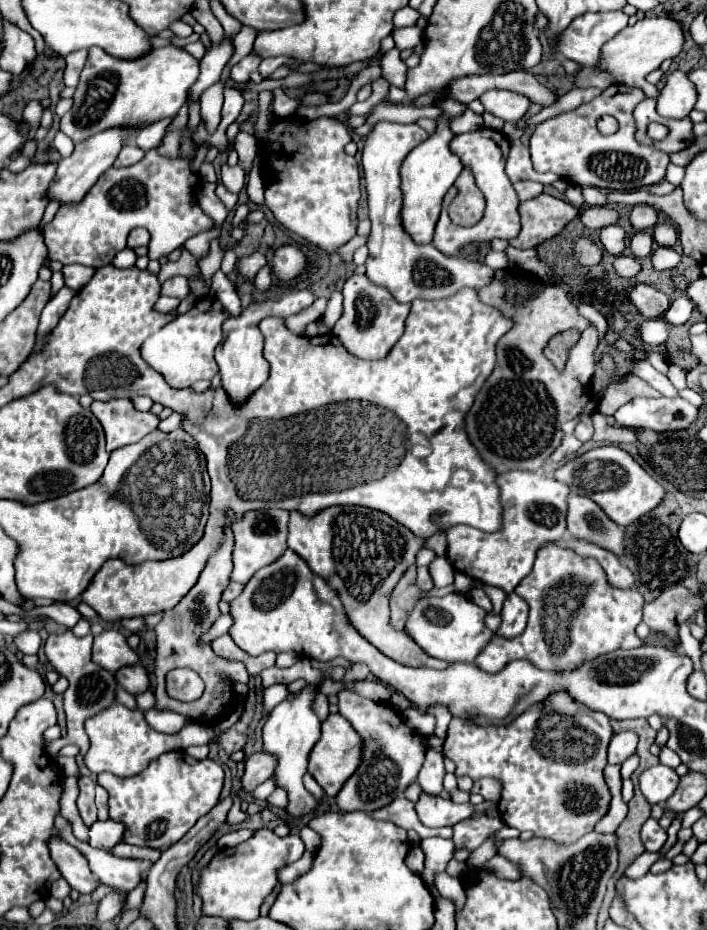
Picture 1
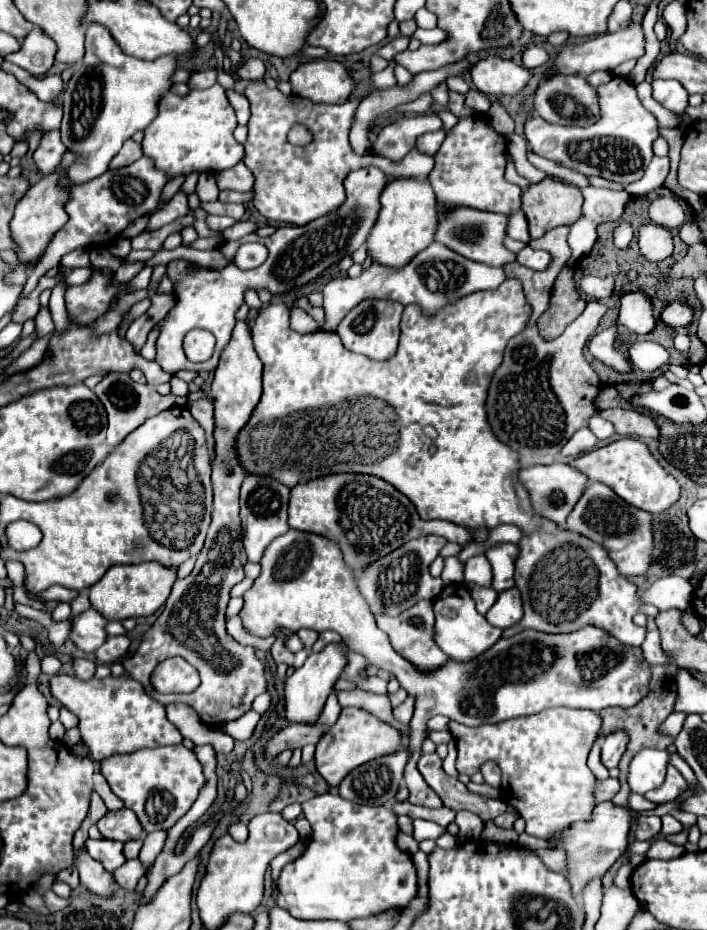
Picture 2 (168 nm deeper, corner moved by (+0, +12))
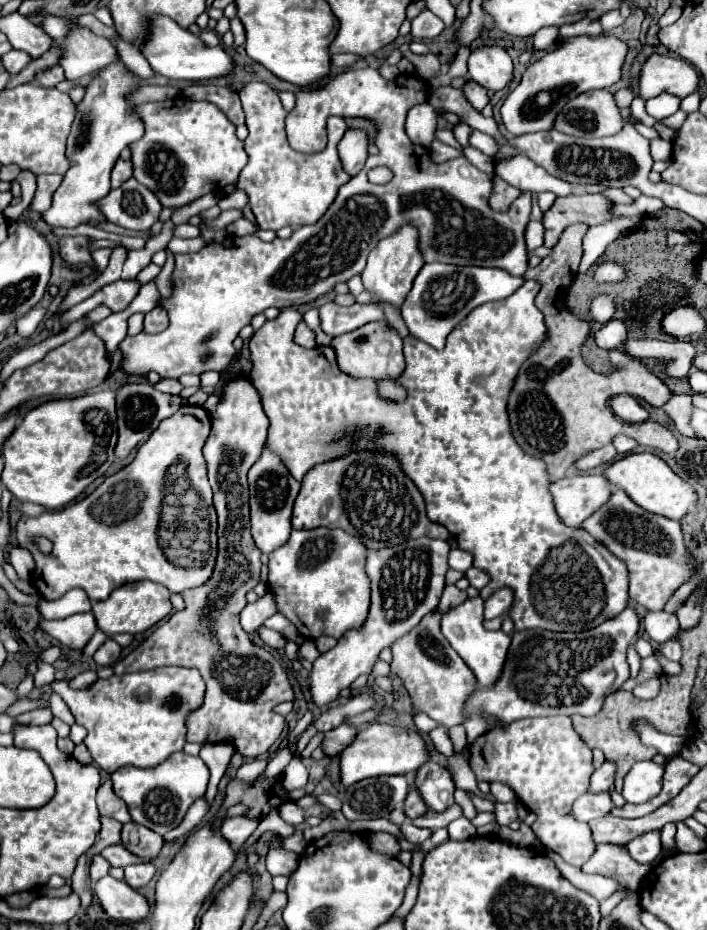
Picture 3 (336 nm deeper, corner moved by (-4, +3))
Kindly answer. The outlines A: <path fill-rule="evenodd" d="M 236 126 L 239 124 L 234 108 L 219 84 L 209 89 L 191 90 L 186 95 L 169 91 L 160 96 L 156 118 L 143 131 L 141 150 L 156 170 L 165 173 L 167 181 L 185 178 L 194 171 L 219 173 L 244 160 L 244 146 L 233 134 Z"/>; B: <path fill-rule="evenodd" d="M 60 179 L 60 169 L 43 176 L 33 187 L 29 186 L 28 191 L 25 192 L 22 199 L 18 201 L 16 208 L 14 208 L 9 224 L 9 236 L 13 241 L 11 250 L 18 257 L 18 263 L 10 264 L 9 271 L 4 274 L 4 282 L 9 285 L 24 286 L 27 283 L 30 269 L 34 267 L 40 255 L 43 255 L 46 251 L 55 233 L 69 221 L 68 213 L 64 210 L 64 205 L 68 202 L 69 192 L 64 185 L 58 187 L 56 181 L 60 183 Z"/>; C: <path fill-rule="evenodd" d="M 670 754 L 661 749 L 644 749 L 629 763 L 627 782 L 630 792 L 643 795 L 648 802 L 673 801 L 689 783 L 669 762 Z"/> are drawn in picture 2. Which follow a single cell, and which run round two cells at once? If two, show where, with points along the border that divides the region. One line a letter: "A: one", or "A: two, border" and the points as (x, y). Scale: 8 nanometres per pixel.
A: one
B: one
C: two, border (668, 763), (664, 780), (656, 788), (651, 788), (642, 794)

